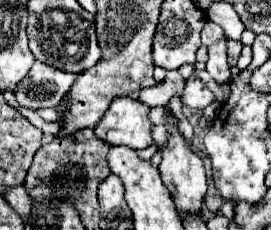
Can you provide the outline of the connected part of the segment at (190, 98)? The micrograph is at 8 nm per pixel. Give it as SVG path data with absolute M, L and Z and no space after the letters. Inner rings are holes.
M192 75L188 81L186 81L188 87L184 87L184 95L182 95L182 105L186 107L192 107L192 109L202 109L206 105L210 105L214 101L214 95L212 91L196 77Z

